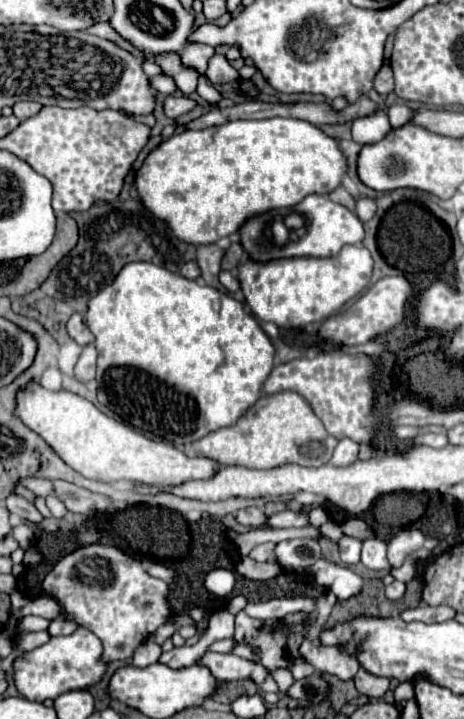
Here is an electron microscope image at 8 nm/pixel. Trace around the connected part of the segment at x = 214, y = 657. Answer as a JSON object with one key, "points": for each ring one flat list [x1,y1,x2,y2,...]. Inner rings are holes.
{"points":[[206,652,196,664,206,666,210,670,210,674,214,674,214,678,218,680,246,680,252,678,258,686,262,684,262,680,266,678,266,670,262,664,238,658,234,654,218,654,218,652]]}

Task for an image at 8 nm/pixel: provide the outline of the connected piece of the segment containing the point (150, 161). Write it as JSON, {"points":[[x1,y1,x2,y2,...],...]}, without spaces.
{"points":[[298,118,234,120,204,130,184,130,160,142,144,160,136,174,134,188,150,214,166,222,176,238,188,244,212,244,224,236,236,234,238,226,254,214,274,208,296,206,308,194,332,192,346,174,346,160,334,138,326,136,314,124]]}

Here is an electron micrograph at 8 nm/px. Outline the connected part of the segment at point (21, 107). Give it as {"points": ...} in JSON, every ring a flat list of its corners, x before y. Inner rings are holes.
{"points":[[16,102,12,108,14,108,14,116,24,120,24,118,34,116,42,106,38,102]]}

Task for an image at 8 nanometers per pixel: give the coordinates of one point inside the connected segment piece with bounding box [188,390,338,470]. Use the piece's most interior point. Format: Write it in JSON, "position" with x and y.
{"position":[280,429]}

